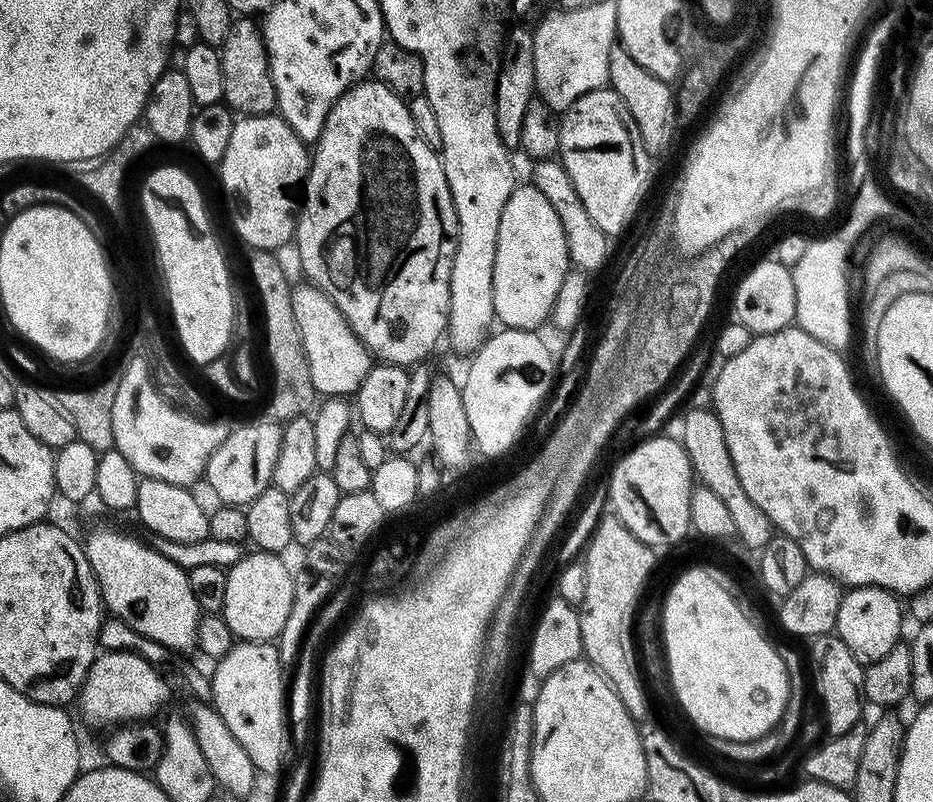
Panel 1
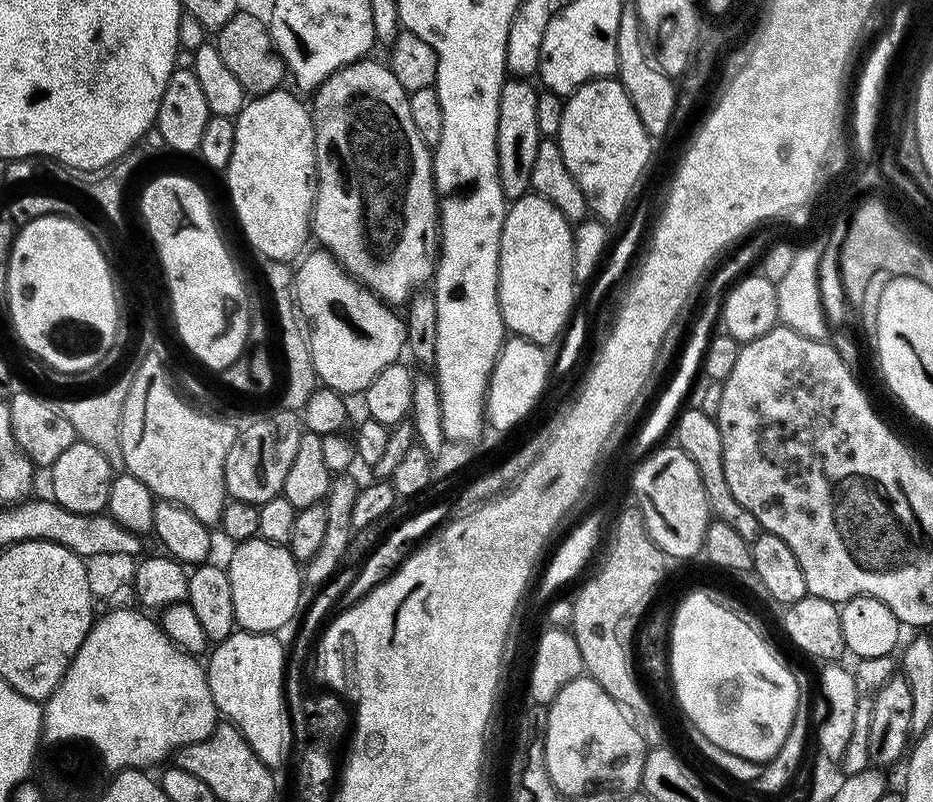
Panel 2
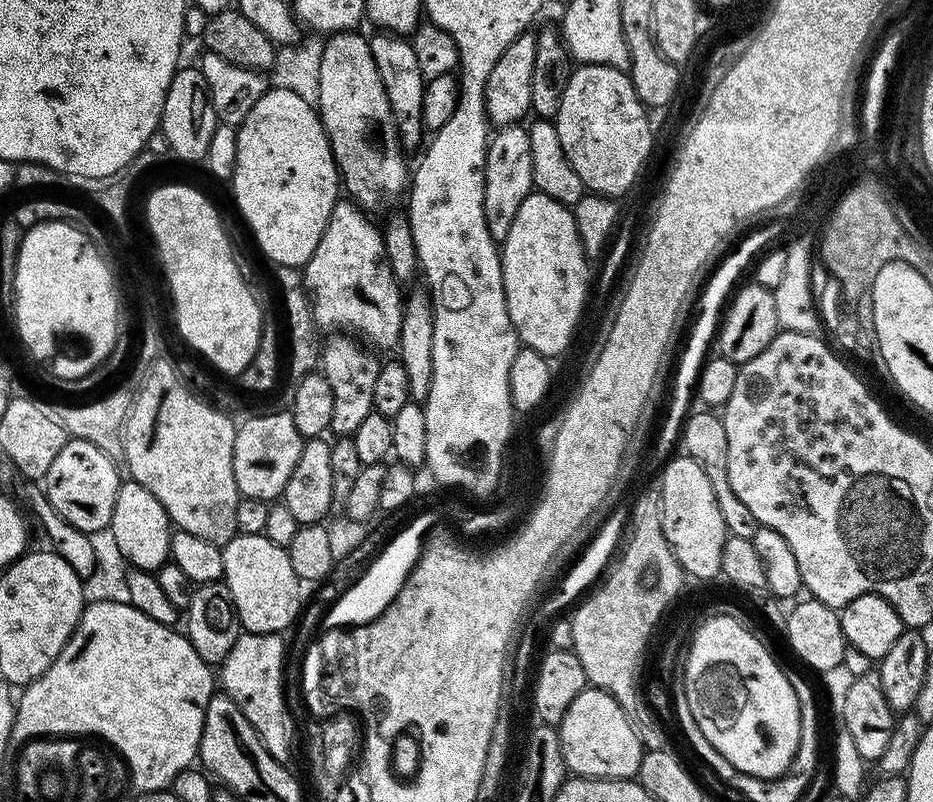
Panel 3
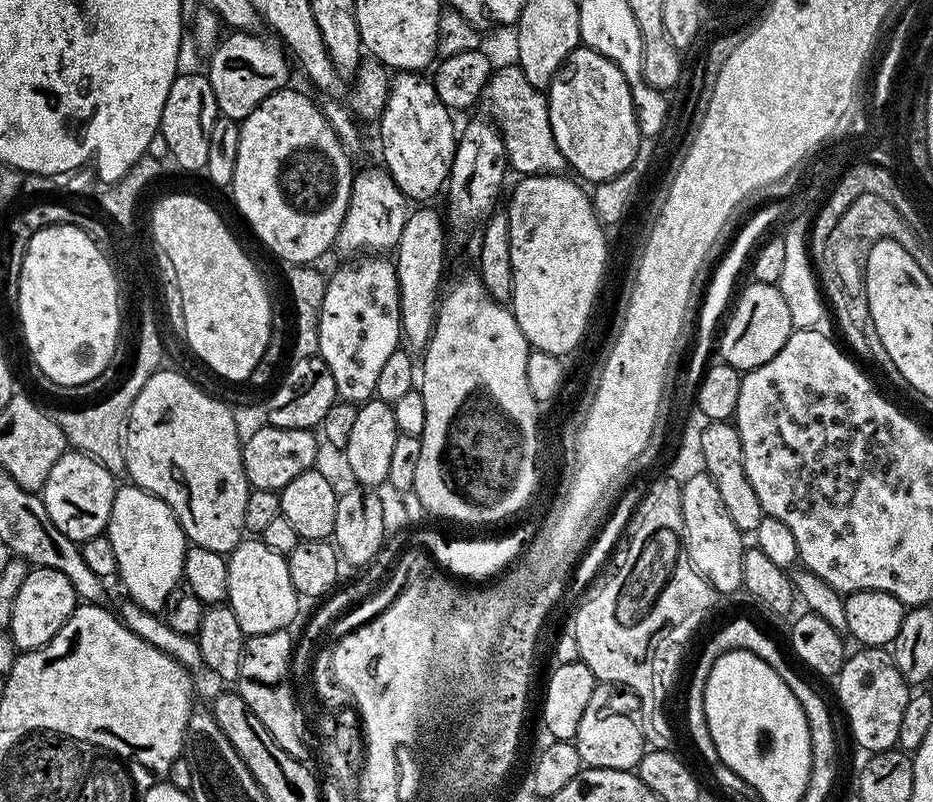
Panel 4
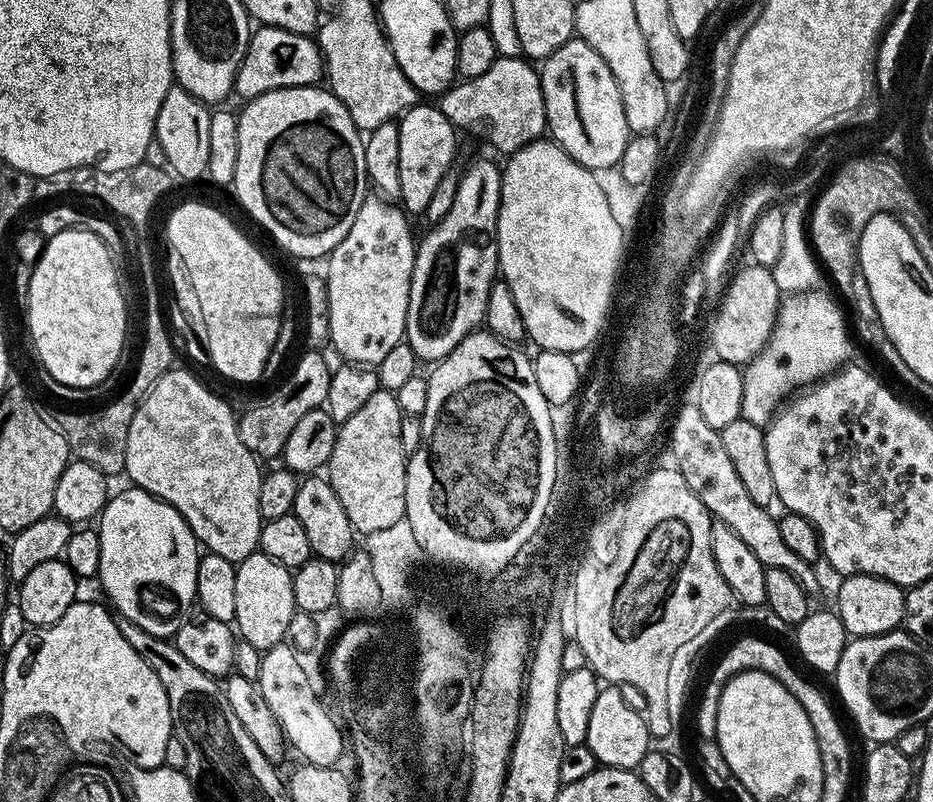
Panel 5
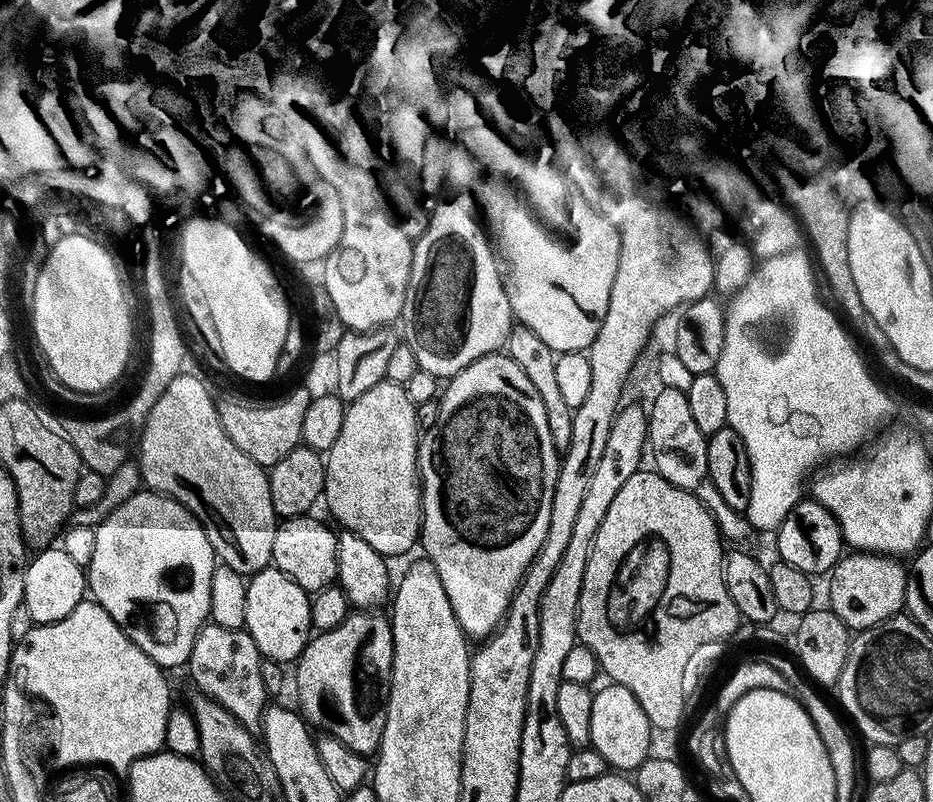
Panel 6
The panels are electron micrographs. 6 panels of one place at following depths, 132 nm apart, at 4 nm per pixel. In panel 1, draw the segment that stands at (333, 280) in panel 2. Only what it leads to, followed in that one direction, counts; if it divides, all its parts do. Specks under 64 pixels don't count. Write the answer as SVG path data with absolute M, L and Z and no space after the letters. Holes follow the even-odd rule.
M307 282L301 284L301 288L293 287L292 305L294 322L298 322L306 362L310 366L310 378L321 397L351 397L360 389L362 378L366 378L366 374L372 369L374 357L354 334L332 299L321 288L315 288Z

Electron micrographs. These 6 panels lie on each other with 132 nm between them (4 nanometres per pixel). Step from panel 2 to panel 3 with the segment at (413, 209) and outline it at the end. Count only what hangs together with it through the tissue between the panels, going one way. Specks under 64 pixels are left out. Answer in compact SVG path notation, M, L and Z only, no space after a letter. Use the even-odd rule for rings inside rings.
M353 30L350 32L334 32L331 33L324 40L324 49L322 50L322 64L321 64L321 73L319 75L319 85L318 85L318 115L320 120L324 123L324 130L328 134L328 141L332 147L332 157L336 160L336 167L340 169L340 178L342 181L342 188L345 193L348 192L353 201L359 207L367 210L369 213L376 212L379 208L388 208L391 209L396 199L403 197L405 195L406 189L410 184L410 164L404 161L404 155L406 155L406 149L400 138L400 130L398 127L398 121L394 118L392 113L392 107L390 106L390 98L386 98L386 86L382 82L382 78L378 74L378 66L374 66L374 54L370 50L368 45L369 37L359 36L359 31Z

